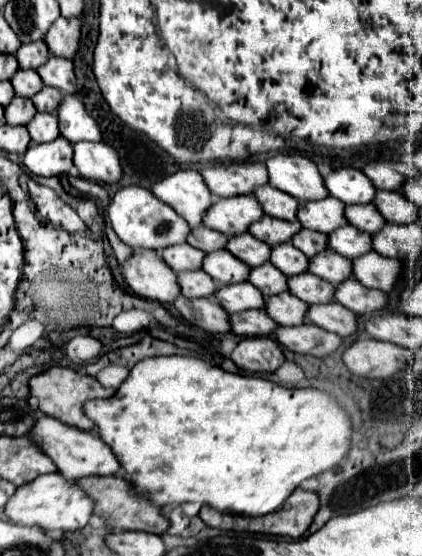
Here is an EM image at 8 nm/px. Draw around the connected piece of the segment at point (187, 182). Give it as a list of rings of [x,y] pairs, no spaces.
[[[180,170],[162,178],[152,186],[156,198],[174,208],[192,228],[202,224],[202,216],[212,206],[212,192],[204,188],[204,180],[198,170]]]

